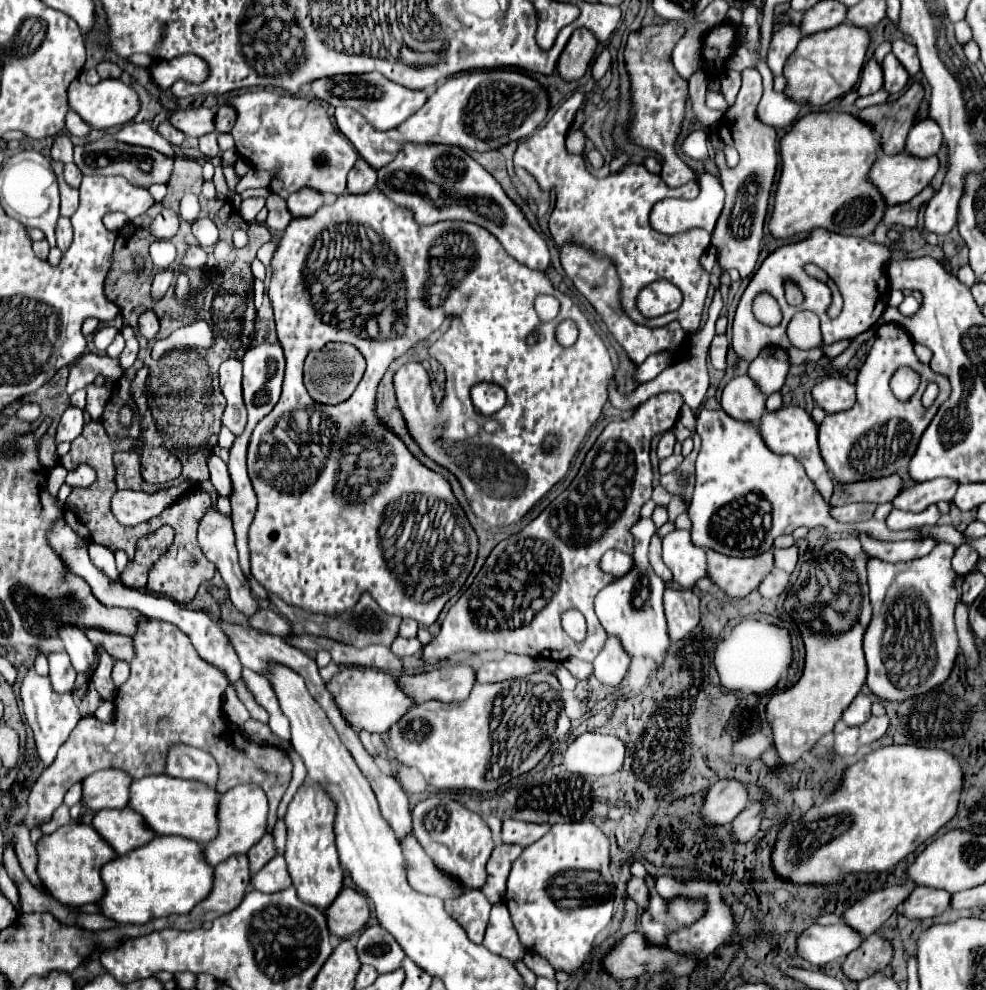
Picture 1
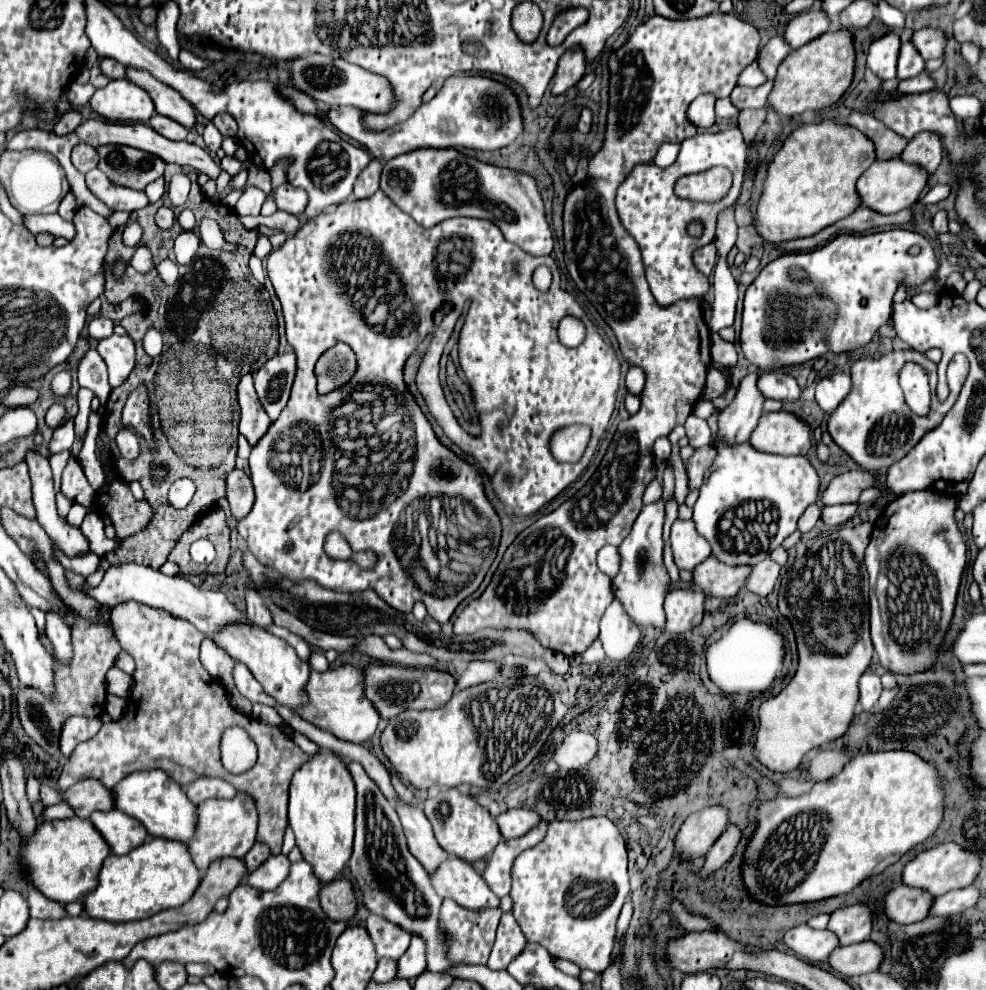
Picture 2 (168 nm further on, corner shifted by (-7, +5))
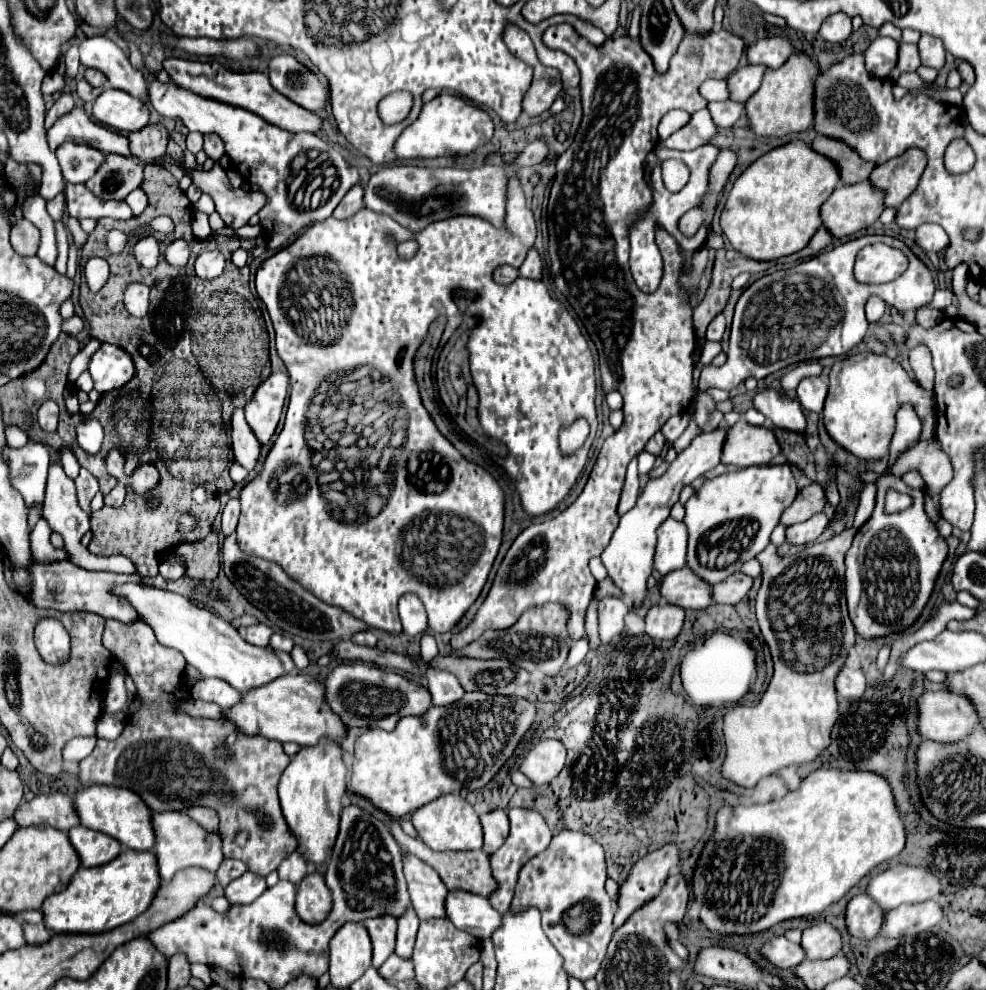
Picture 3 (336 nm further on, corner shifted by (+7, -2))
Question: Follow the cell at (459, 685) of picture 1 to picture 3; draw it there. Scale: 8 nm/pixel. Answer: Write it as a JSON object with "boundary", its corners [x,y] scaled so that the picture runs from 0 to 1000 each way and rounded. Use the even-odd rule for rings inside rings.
{"boundary":[[[373,670],[341,672],[333,680],[329,694],[331,694],[331,704],[329,704],[331,710],[353,734],[373,734],[373,736],[385,734],[398,738],[408,724],[428,722],[438,712],[432,694],[412,686],[402,678],[385,676]]]}

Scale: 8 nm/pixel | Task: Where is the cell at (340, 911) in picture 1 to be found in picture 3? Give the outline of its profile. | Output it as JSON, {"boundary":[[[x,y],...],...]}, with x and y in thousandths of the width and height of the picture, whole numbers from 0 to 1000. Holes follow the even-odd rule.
{"boundary":[[[325,882],[306,888],[300,900],[300,922],[308,932],[327,932],[337,918],[337,904]]]}

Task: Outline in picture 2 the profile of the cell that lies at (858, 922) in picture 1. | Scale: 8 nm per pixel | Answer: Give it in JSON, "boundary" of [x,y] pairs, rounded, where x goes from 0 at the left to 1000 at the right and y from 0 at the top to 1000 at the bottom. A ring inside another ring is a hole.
{"boundary":[[[880,913],[856,915],[844,921],[840,939],[844,939],[850,945],[852,956],[876,952],[882,947],[884,941],[884,925],[886,921]]]}

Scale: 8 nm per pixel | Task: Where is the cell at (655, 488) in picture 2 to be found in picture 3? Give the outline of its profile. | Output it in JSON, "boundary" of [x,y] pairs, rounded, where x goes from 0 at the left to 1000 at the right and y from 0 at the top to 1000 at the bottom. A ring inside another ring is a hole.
{"boundary":[[[645,462],[639,466],[637,470],[637,478],[635,478],[635,488],[631,492],[631,502],[627,508],[627,520],[633,520],[635,516],[639,516],[647,504],[649,498],[649,488],[647,488],[647,476],[645,476]]]}

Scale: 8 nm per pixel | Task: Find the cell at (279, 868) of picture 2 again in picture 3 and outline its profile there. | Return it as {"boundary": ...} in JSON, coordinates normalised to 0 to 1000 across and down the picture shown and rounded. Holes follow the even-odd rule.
{"boundary":[[[249,880],[245,886],[235,890],[227,898],[227,906],[231,908],[233,914],[252,914],[258,908],[262,908],[270,898],[270,890],[264,884],[258,884]]]}

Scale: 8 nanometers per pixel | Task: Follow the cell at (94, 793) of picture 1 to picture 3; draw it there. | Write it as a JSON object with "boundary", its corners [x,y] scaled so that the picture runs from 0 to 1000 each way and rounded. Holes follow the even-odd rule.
{"boundary":[[[63,801],[55,803],[39,803],[32,809],[24,809],[12,823],[18,835],[30,833],[51,833],[61,839],[69,839],[77,835],[81,829],[77,827],[73,807]]]}

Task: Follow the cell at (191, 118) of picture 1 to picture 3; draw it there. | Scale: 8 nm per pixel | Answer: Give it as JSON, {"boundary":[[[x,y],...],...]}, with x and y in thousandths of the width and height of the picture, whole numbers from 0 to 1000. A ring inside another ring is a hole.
{"boundary":[[[89,37],[81,43],[81,64],[103,72],[112,88],[124,90],[140,100],[148,100],[150,90],[142,72],[138,72],[126,52],[110,37]]]}

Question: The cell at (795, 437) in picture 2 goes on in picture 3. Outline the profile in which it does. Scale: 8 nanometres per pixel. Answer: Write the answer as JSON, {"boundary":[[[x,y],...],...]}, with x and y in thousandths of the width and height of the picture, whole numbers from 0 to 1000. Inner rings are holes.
{"boundary":[[[751,423],[736,435],[732,452],[732,468],[748,472],[775,470],[789,458],[791,449],[781,433],[765,431],[755,423]]]}

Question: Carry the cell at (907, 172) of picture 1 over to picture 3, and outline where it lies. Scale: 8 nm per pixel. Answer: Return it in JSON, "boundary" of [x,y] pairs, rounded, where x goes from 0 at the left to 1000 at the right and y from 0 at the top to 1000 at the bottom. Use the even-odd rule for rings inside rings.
{"boundary":[[[882,183],[876,185],[868,185],[868,187],[850,187],[844,197],[836,203],[836,207],[832,209],[832,219],[834,219],[834,227],[848,239],[858,239],[864,235],[870,235],[878,229],[882,229],[886,223],[890,223],[892,215],[897,213],[897,205],[895,205],[897,197],[892,193],[888,193],[884,189]]]}

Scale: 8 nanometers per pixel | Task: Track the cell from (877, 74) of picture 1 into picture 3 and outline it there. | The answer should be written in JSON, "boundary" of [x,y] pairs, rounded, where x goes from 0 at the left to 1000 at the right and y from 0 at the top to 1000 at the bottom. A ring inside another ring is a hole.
{"boundary":[[[890,37],[882,43],[876,58],[880,74],[897,80],[911,64],[911,41],[907,41],[905,37]]]}

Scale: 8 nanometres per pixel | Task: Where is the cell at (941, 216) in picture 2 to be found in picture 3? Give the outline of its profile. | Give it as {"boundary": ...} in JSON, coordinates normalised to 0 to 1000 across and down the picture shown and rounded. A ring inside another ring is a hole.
{"boundary":[[[933,227],[929,231],[929,247],[935,254],[955,254],[961,249],[961,237],[953,227]]]}

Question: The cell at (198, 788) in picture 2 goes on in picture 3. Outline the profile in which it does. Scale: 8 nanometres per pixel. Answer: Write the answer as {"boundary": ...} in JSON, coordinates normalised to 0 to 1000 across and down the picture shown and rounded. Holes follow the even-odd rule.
{"boundary":[[[193,815],[193,817],[189,817],[189,823],[199,827],[199,831],[203,831],[203,835],[207,835],[207,839],[211,839],[211,841],[221,839],[221,823],[217,817]]]}

